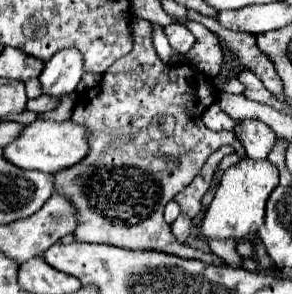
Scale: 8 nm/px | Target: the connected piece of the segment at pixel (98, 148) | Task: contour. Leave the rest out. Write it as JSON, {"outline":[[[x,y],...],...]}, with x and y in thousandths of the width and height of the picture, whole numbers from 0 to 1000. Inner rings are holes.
{"outline":[[[442,54],[442,82],[455,170],[387,211],[353,272],[318,306],[271,320],[257,347],[243,408],[298,435],[312,469],[305,524],[264,551],[264,565],[182,592],[188,653],[236,673],[264,707],[257,816],[353,823],[455,850],[545,850],[729,905],[771,905],[764,878],[613,823],[586,769],[558,748],[558,707],[682,592],[702,537],[757,497],[798,497],[825,544],[839,544],[846,524],[798,449],[729,449],[688,415],[688,388],[743,333],[709,259],[647,218],[572,224],[538,211],[545,190],[524,156],[517,82],[469,54]],[[510,211],[538,211],[531,286],[510,286]],[[551,293],[572,299],[572,320],[565,367],[538,395],[538,361],[510,361],[510,340],[524,340],[510,306],[551,306]],[[675,340],[682,395],[647,395],[647,367],[668,361]]]}

